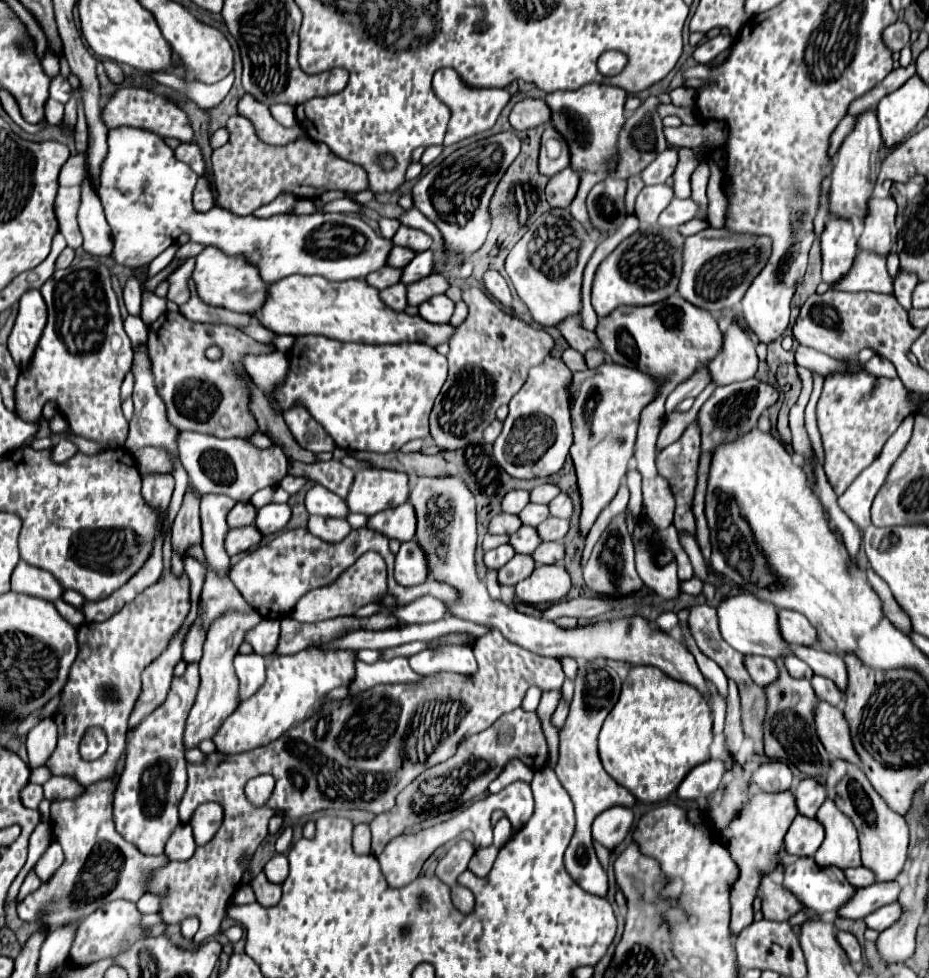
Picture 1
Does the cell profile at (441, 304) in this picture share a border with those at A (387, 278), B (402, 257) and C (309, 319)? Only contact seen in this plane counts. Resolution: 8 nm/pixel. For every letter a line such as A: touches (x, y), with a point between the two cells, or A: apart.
A: apart
B: apart
C: touches (431, 322)

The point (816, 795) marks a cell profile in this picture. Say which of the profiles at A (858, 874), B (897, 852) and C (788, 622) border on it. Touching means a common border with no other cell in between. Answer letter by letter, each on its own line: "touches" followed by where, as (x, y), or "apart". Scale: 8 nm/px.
A: apart
B: touches (826, 790)
C: apart

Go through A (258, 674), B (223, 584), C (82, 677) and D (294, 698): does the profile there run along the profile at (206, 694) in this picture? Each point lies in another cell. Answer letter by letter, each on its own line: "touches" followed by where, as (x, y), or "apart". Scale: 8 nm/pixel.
A: touches (237, 677)
B: touches (226, 611)
C: apart
D: touches (225, 720)

